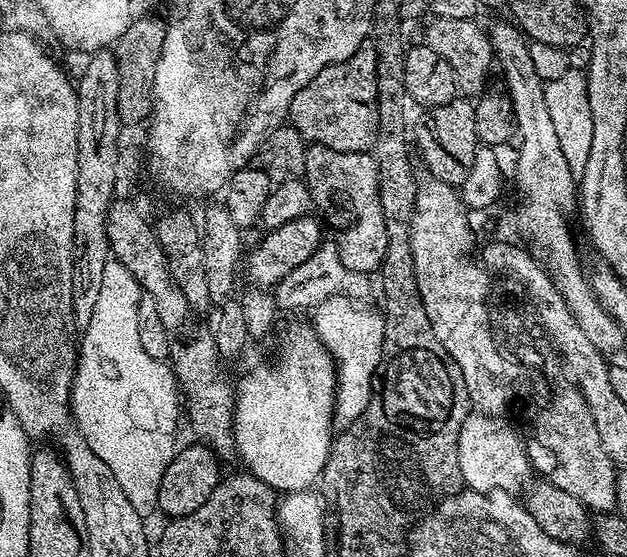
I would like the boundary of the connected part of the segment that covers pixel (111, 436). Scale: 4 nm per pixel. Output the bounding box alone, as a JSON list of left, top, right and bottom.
[71,261,182,517]

